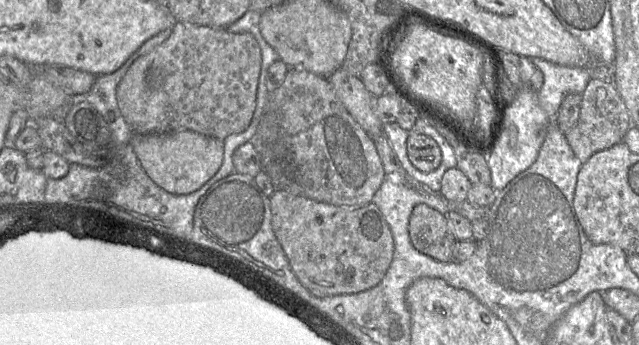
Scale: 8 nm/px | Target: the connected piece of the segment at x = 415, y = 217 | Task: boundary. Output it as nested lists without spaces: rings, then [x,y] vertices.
[[[417,204],[411,213],[409,237],[414,248],[440,262],[453,259],[456,238],[451,230],[447,215],[426,204]]]

